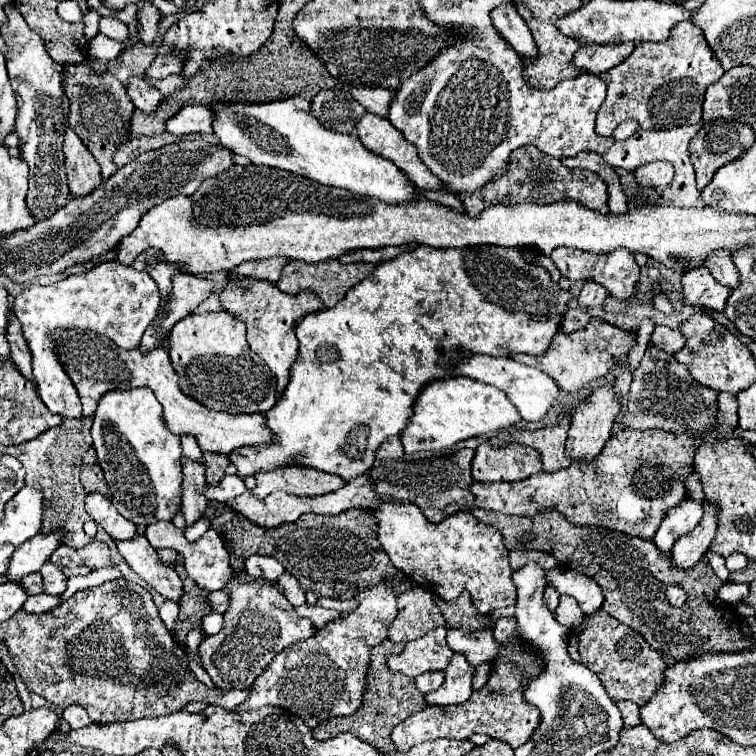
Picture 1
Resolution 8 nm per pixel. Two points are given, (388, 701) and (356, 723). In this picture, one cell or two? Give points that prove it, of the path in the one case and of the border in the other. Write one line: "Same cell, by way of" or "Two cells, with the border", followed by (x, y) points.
Same cell, by way of (359, 717)

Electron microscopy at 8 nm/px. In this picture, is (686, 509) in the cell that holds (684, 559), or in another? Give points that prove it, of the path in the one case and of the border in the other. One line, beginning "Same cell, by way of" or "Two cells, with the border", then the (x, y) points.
Two cells, with the border (671, 551), (674, 543), (687, 532), (694, 530), (695, 526), (701, 521), (703, 517), (702, 503)

